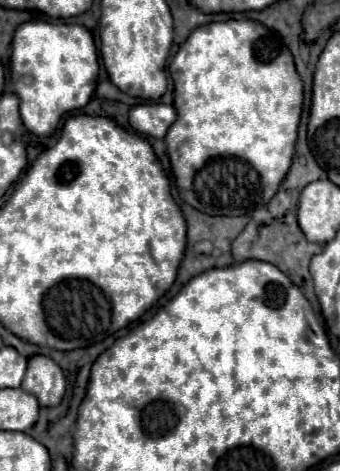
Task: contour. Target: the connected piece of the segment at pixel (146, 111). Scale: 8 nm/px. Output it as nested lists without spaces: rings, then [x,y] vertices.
[[[144,103],[130,109],[130,127],[154,139],[162,139],[174,121],[176,111],[172,105]]]

